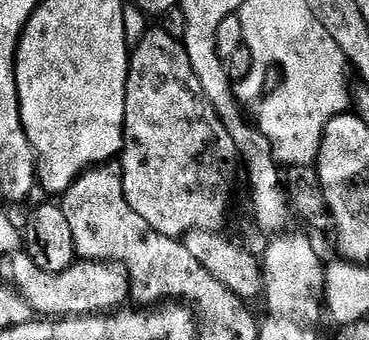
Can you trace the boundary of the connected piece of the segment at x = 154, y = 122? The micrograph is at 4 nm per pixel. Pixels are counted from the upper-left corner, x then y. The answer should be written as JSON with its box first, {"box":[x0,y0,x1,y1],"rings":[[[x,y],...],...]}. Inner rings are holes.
{"box":[121,26,241,238],"rings":[[[161,26],[149,29],[136,44],[134,41],[129,52],[121,167],[129,206],[162,236],[182,238],[190,231],[222,233],[226,229],[235,175],[241,172],[241,157],[213,102],[205,98],[183,41],[169,38]]]}

